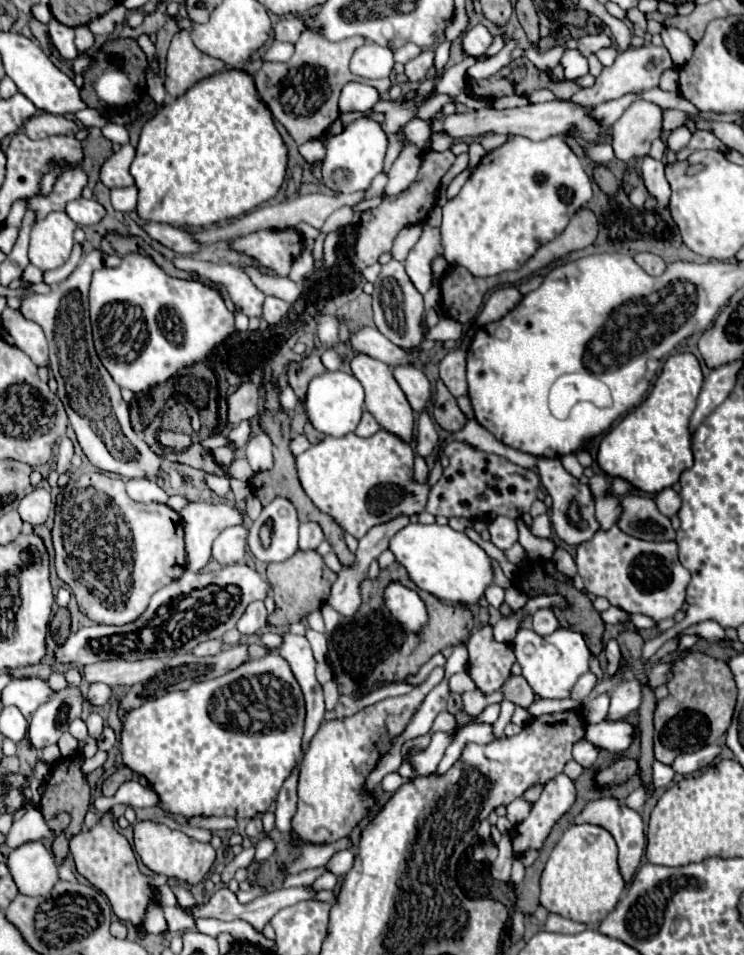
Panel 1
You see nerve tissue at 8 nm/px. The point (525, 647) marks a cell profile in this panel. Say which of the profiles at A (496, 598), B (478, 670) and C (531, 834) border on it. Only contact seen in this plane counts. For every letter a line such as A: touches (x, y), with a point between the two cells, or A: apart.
A: apart
B: touches (513, 652)
C: apart

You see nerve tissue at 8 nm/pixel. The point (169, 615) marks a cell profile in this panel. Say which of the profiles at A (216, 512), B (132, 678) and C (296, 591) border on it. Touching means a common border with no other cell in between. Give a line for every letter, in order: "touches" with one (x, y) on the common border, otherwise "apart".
A: touches (195, 572)
B: touches (123, 660)
C: touches (269, 583)

